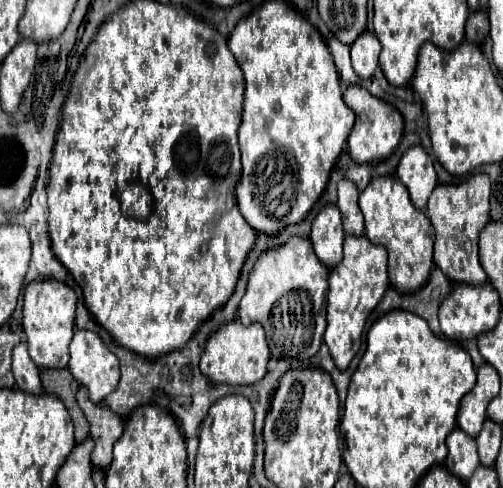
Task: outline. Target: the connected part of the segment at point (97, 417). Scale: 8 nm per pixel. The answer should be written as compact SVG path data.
M80 386L76 394L78 406L82 408L86 420L90 422L90 436L94 438L92 464L98 468L106 468L112 462L112 446L122 436L124 424L122 418L112 412L106 404L94 404L88 398L88 388Z

